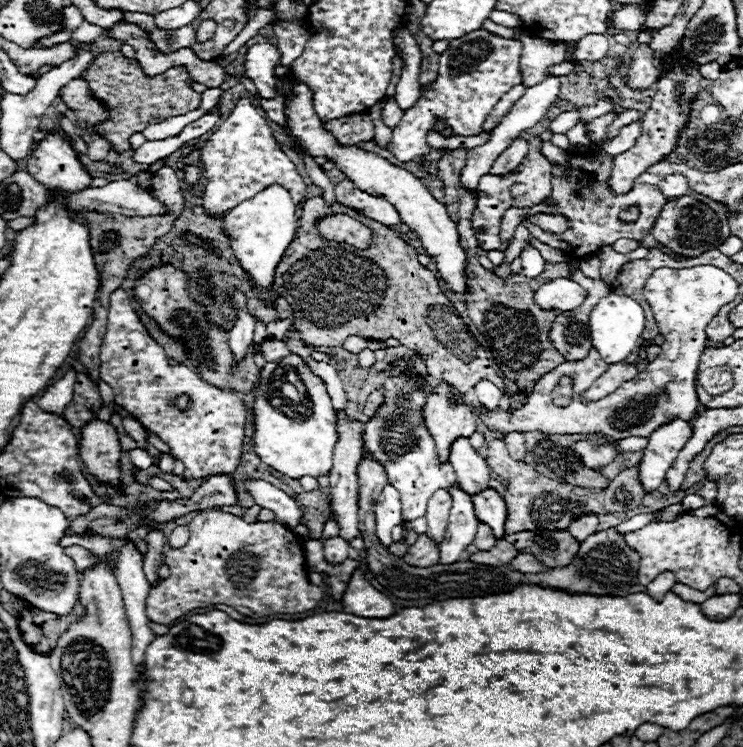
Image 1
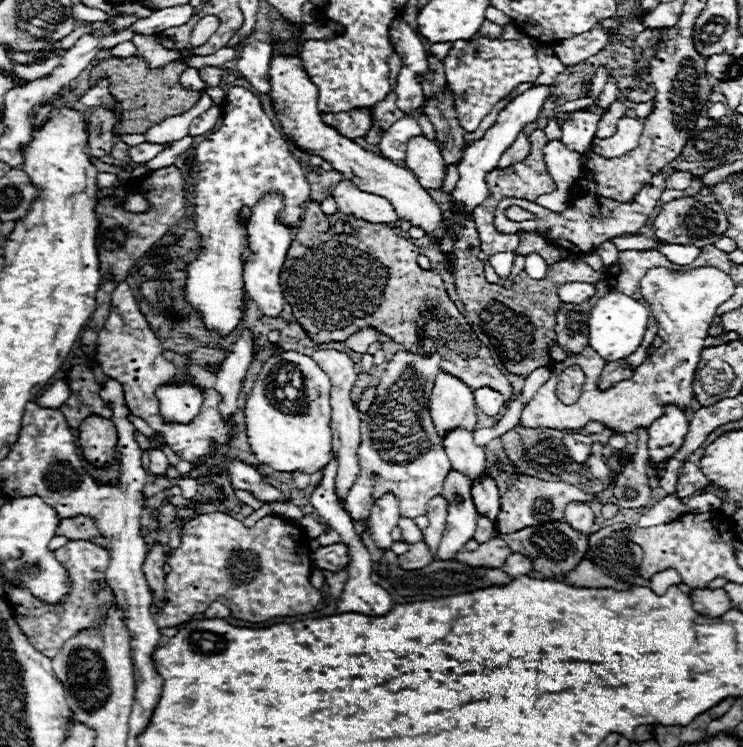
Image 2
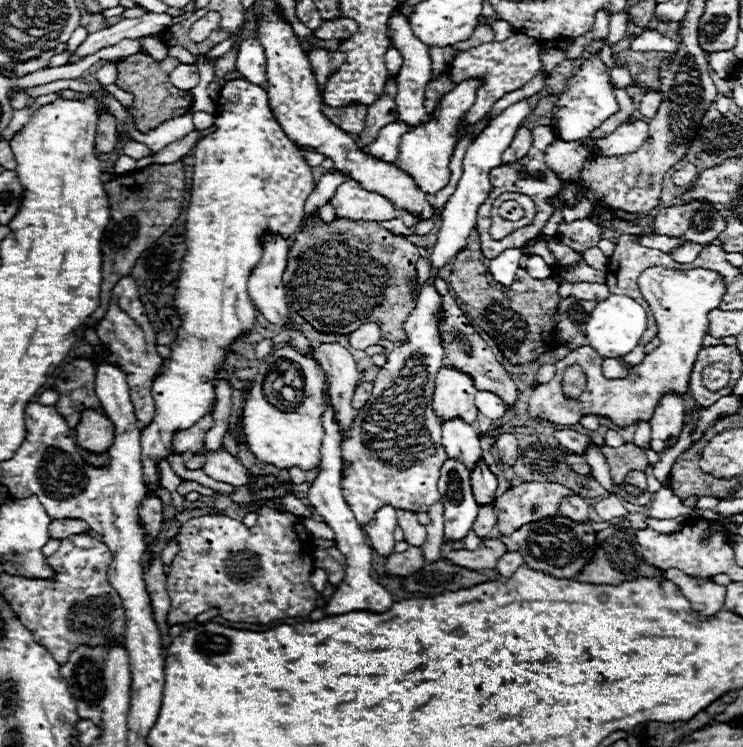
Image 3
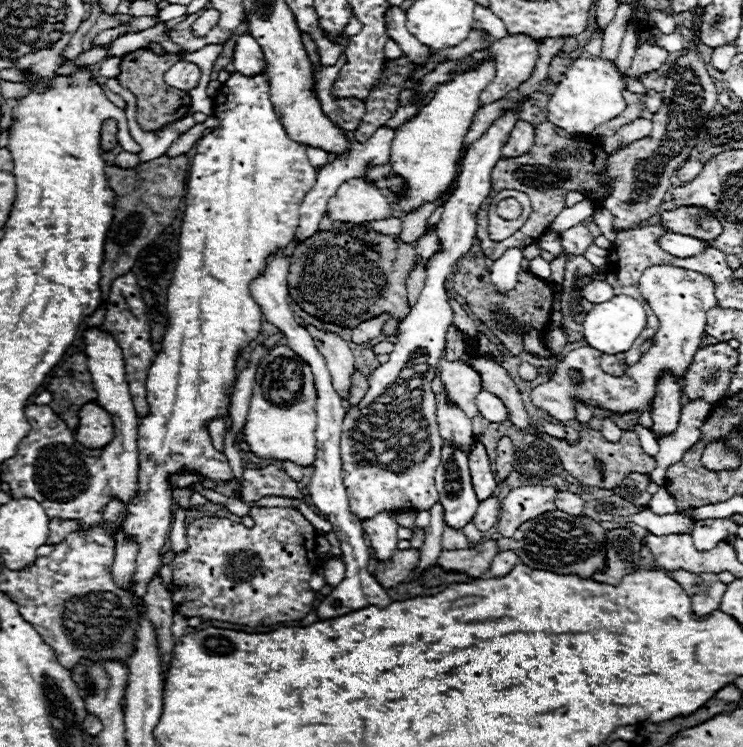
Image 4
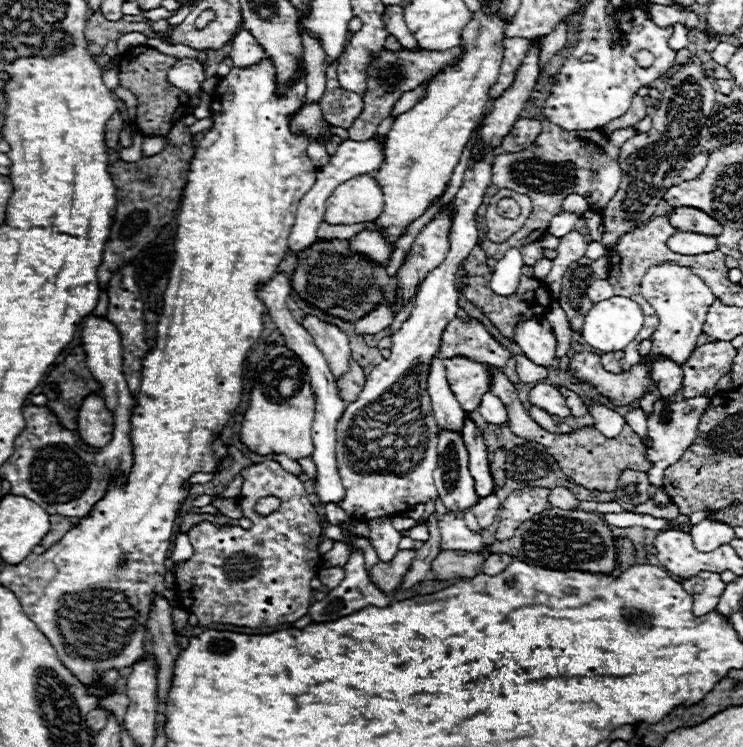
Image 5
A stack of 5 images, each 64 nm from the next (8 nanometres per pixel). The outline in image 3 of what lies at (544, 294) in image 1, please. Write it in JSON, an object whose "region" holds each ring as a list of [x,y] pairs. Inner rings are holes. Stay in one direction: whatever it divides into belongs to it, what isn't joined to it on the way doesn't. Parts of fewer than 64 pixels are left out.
{"region":[[[577,282],[563,283],[560,285],[560,296],[566,298],[569,296],[580,300],[602,301],[610,295],[606,284]]]}

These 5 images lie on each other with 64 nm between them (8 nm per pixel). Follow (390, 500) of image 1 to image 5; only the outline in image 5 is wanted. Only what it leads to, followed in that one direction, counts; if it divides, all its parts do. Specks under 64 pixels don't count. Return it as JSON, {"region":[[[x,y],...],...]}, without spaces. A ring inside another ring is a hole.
{"region":[[[380,516],[372,518],[366,522],[370,528],[370,542],[382,562],[390,562],[394,554],[398,552],[398,542],[400,542],[400,532],[392,526],[392,516]]]}

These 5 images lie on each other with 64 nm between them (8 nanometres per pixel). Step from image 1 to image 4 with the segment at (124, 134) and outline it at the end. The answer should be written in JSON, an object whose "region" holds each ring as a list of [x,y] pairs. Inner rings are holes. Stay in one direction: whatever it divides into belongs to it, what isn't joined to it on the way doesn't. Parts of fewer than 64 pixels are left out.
{"region":[[[146,48],[136,50],[136,52],[122,58],[122,64],[120,64],[122,70],[118,74],[118,82],[120,82],[120,86],[128,88],[136,96],[136,100],[138,100],[138,108],[136,108],[138,124],[146,132],[156,132],[156,130],[164,128],[166,124],[176,122],[188,114],[190,94],[184,90],[176,90],[164,82],[166,70],[172,64],[176,64],[178,60],[180,60],[180,56],[168,56],[168,54],[156,56]]]}

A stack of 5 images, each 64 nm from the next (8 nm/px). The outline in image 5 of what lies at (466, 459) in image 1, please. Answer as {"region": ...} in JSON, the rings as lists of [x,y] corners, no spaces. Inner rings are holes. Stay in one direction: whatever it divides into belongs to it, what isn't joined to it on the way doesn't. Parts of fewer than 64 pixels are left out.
{"region":[[[434,360],[428,376],[428,390],[432,398],[432,412],[440,430],[452,430],[462,434],[464,428],[464,410],[456,402],[448,382],[442,360]]]}

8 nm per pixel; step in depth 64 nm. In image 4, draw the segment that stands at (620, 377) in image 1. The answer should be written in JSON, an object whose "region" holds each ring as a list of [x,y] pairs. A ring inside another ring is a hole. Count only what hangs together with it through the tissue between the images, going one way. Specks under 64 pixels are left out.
{"region":[[[602,354],[600,360],[601,369],[608,373],[614,374],[614,376],[622,376],[624,372],[626,372],[626,364],[620,364],[618,360],[616,360],[616,356],[609,354]]]}

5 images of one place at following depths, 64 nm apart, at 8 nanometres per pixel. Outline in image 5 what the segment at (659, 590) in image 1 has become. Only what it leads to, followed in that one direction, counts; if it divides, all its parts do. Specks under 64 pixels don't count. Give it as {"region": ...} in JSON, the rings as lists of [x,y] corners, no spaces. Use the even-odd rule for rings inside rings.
{"region":[[[700,572],[698,576],[682,578],[680,584],[686,588],[686,592],[690,592],[696,616],[704,616],[716,610],[716,604],[726,588],[726,584],[720,580],[720,574],[716,572]]]}

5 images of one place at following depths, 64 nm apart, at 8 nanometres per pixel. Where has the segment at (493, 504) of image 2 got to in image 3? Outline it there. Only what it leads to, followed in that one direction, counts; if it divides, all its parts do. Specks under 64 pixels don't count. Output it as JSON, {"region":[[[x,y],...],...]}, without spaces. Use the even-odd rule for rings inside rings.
{"region":[[[482,460],[472,470],[472,488],[474,498],[478,500],[480,506],[496,502],[496,476],[488,470],[488,466]]]}

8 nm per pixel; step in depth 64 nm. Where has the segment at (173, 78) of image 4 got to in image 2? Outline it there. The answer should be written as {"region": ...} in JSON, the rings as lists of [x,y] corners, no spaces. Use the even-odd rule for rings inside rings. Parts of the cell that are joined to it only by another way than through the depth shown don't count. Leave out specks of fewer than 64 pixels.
{"region":[[[186,68],[182,78],[180,78],[180,84],[182,84],[182,88],[194,88],[194,90],[202,90],[204,88],[204,82],[200,80],[196,68]]]}

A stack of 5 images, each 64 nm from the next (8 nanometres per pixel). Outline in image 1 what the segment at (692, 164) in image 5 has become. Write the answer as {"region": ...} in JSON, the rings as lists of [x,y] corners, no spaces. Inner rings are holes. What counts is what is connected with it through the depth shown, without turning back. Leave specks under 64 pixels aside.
{"region":[[[672,174],[666,176],[658,186],[660,186],[662,196],[668,198],[668,200],[672,200],[672,198],[676,200],[676,198],[688,194],[688,180],[682,174],[678,174],[678,176],[672,176]]]}

